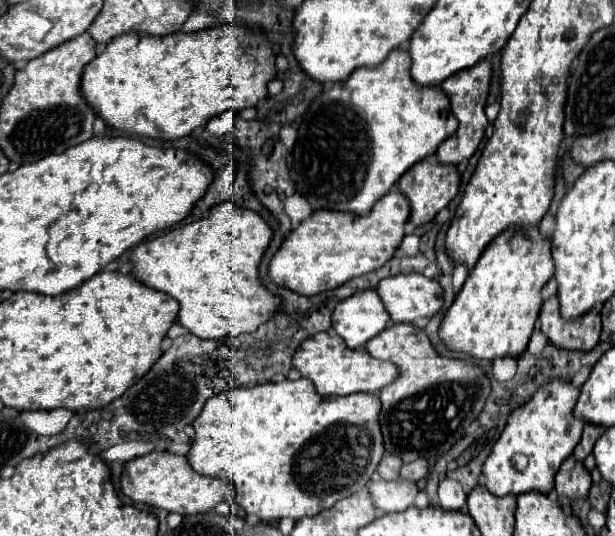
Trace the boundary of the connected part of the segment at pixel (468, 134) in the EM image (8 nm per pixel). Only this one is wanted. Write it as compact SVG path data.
M480 60L478 64L474 64L474 68L466 68L466 70L458 72L458 74L454 74L448 80L442 82L442 90L448 94L448 98L452 102L452 112L458 118L460 126L450 138L446 138L438 146L438 152L436 152L438 162L442 162L442 164L460 164L462 160L468 160L476 152L480 140L484 138L484 130L488 126L488 118L486 118L484 108L486 108L488 90L490 90L490 78L492 78L490 62Z

